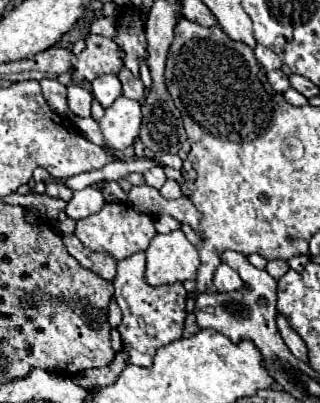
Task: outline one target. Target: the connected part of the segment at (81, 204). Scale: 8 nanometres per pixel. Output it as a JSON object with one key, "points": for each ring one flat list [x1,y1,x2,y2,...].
{"points":[[86,187,86,189,82,189,82,191,74,191,74,197,68,201,66,215,78,221,78,219,84,219,84,217,94,215,96,211,100,211,100,207,102,207,104,203,106,203,106,201,102,199,100,189]]}

